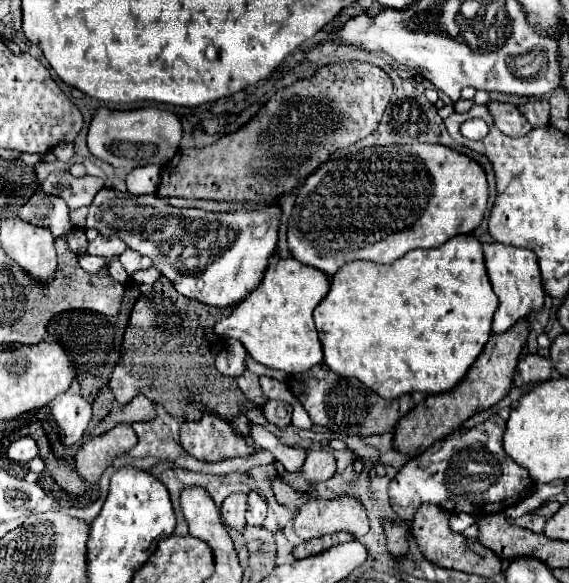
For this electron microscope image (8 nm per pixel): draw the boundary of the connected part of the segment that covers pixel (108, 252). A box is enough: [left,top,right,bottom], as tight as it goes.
[87,237,127,257]

